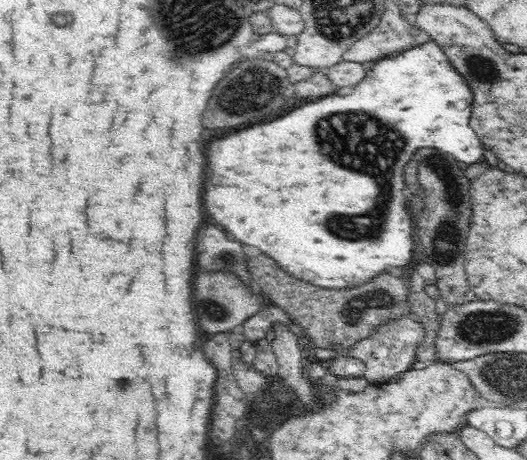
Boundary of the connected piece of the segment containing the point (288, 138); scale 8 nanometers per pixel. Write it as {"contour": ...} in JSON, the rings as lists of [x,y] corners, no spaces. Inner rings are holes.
{"contour":[[[430,40],[412,50],[375,61],[371,71],[367,72],[365,77],[366,80],[361,80],[358,88],[346,98],[330,96],[318,104],[316,102],[306,104],[280,120],[260,124],[258,128],[248,128],[248,130],[228,136],[228,138],[210,142],[210,146],[206,150],[208,166],[206,166],[206,176],[204,176],[204,186],[206,186],[204,206],[206,206],[208,214],[220,226],[224,226],[224,230],[234,234],[234,238],[238,242],[256,246],[262,252],[266,252],[270,258],[274,258],[274,261],[280,260],[277,264],[278,268],[325,289],[344,289],[362,285],[366,281],[370,281],[372,277],[384,273],[388,266],[404,266],[412,258],[412,252],[414,252],[412,220],[414,218],[410,218],[410,213],[406,210],[406,198],[404,198],[402,190],[407,190],[403,174],[404,166],[411,162],[416,150],[422,147],[437,148],[451,154],[462,166],[484,160],[483,143],[480,142],[480,138],[477,137],[469,122],[473,116],[474,92],[472,92],[472,87],[468,85],[468,79],[458,72],[458,69],[452,65],[452,61],[448,60],[448,55],[444,54],[444,50],[440,49],[440,45],[436,44],[436,41]]]}

